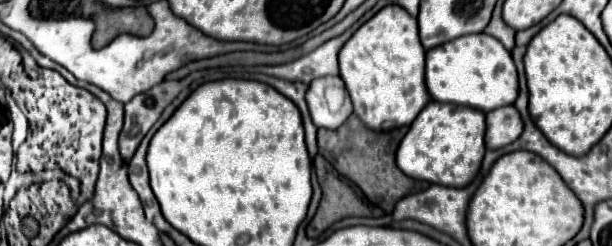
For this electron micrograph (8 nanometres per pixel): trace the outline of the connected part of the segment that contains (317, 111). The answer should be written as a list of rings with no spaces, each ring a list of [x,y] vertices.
[[[340,76],[314,78],[306,92],[306,102],[316,128],[336,130],[352,114],[352,102]]]

